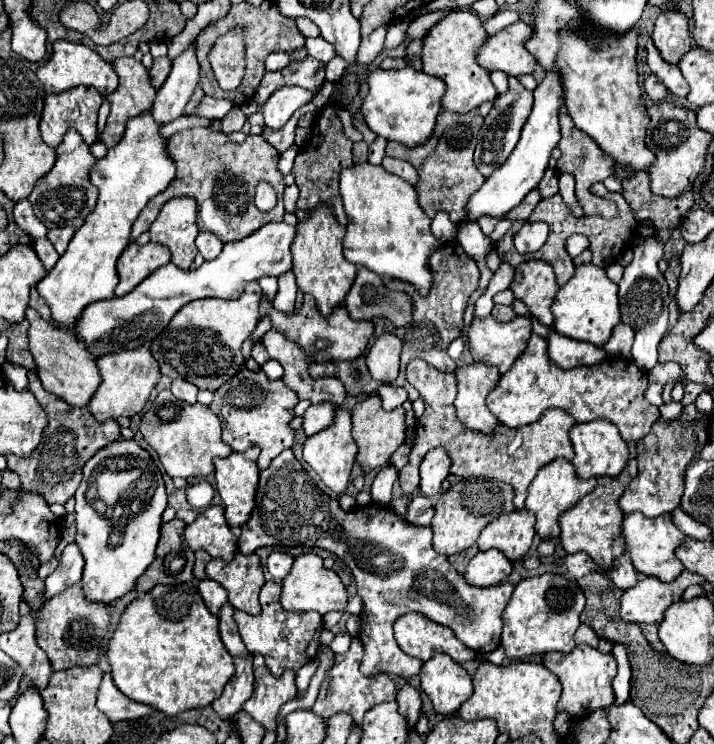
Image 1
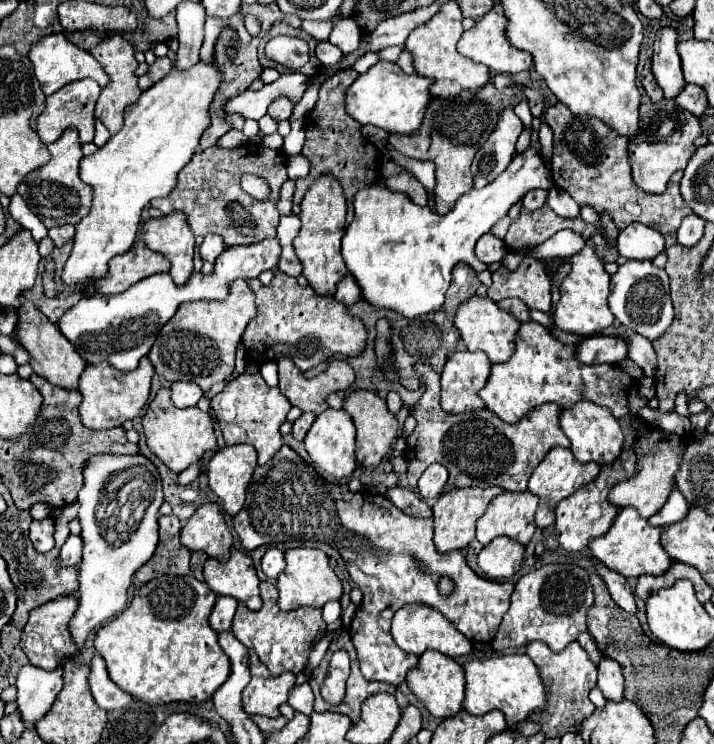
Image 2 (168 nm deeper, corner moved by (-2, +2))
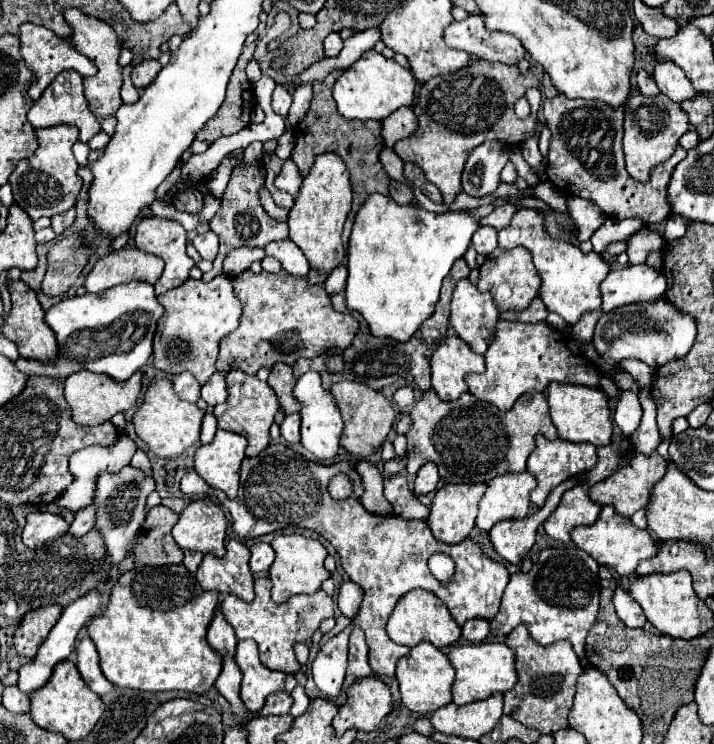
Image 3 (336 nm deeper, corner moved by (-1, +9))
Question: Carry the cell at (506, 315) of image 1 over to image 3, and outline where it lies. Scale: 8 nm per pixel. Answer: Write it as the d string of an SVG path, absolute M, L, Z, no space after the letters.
M535 297L531 301L531 305L523 311L501 311L501 319L523 321L523 323L541 323L541 321L547 319L547 315L549 315L549 311L545 309L545 305L539 297Z

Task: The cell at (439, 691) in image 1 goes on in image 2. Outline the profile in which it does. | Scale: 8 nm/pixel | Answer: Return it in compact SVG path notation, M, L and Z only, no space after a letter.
M426 650L420 656L420 662L414 670L408 672L406 678L410 690L418 696L418 700L422 700L422 704L428 708L428 712L432 716L438 718L450 718L454 716L458 710L462 710L462 702L464 702L464 690L466 690L466 680L464 680L464 668L452 660L450 656L444 656L440 652L434 650Z

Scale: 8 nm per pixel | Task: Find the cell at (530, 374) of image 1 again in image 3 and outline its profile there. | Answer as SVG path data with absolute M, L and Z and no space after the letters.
M499 319L495 325L493 339L485 351L485 371L481 375L467 375L465 383L469 393L481 401L493 403L497 409L507 411L527 391L545 393L551 381L579 383L597 387L601 371L581 353L577 343L567 335L543 323L519 323Z

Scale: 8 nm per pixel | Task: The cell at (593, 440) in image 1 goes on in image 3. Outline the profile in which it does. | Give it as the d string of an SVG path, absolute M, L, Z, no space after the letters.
M549 383L545 395L549 401L549 413L551 413L553 425L557 427L561 439L573 441L573 443L593 443L595 447L607 445L611 441L613 421L607 405L607 395L601 389L571 385L571 383Z

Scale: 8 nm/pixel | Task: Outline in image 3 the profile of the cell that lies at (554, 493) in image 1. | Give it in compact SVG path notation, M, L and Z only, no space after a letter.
M543 435L535 437L535 449L531 451L531 455L527 459L527 471L531 471L537 479L537 487L531 491L531 503L535 507L543 507L543 503L553 487L557 487L559 483L563 483L565 479L569 479L581 471L589 471L591 467L595 467L595 463L597 463L597 451L595 451L595 447L591 447L591 443L571 443L571 441L563 441L563 439L549 441Z

